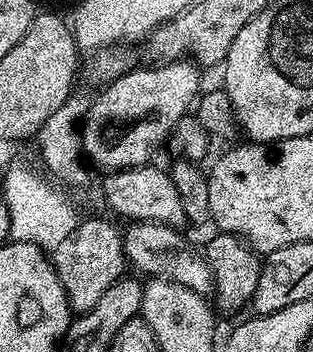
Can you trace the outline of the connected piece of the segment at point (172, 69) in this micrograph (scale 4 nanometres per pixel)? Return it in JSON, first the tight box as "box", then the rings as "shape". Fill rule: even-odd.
{"box":[81,59,202,173],"shape":[[[192,59],[157,62],[149,67],[153,68],[134,67],[123,73],[119,79],[104,85],[98,91],[101,93],[97,97],[92,97],[89,110],[81,125],[81,150],[95,167],[102,168],[102,173],[121,172],[124,168],[140,168],[148,165],[152,161],[149,159],[152,158],[153,151],[164,140],[166,143],[172,137],[174,126],[187,115],[202,91],[202,69]]]}

